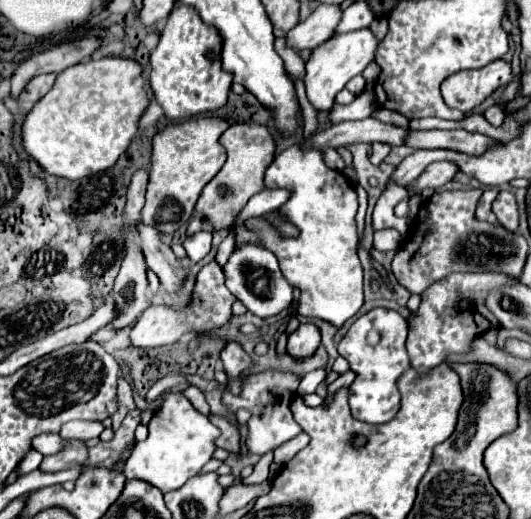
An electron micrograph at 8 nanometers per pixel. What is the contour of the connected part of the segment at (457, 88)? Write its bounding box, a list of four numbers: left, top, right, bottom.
[442,60,512,112]

